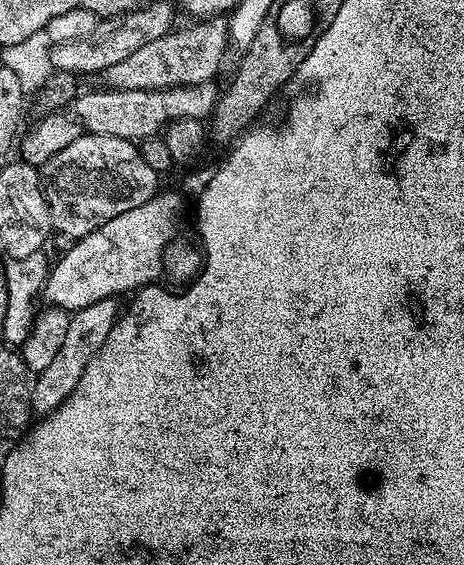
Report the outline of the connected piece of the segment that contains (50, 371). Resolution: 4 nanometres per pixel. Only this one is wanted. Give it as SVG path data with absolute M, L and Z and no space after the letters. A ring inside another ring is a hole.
M116 298L98 300L98 304L90 304L86 308L75 311L70 317L70 328L66 328L66 340L54 356L54 360L40 374L35 375L30 386L30 406L40 416L47 416L57 410L60 405L74 392L78 380L82 380L82 372L86 372L86 364L102 348L106 336L110 336L118 317ZM36 409L36 410L35 410Z

